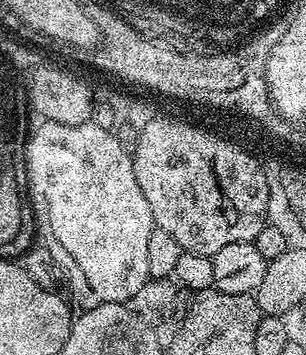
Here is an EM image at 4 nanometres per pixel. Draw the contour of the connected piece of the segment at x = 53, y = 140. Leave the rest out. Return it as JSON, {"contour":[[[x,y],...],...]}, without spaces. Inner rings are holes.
{"contour":[[[57,122],[39,123],[40,127],[32,134],[32,139],[26,142],[28,188],[32,196],[32,209],[36,211],[39,221],[42,223],[42,230],[48,233],[47,241],[58,251],[66,270],[66,278],[72,282],[72,290],[84,301],[85,307],[101,306],[102,304],[114,304],[115,302],[131,303],[132,298],[142,289],[142,284],[149,280],[150,272],[150,232],[156,229],[156,222],[152,219],[150,200],[142,194],[142,187],[138,184],[138,176],[134,170],[133,151],[128,150],[125,139],[111,134],[105,126],[97,126],[92,122],[82,124],[58,124]]]}

